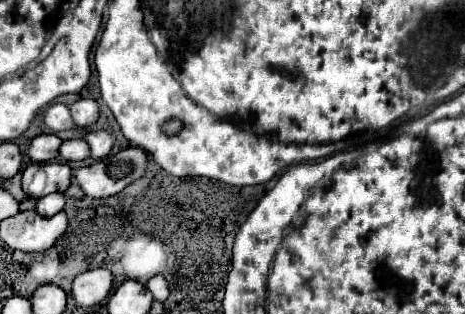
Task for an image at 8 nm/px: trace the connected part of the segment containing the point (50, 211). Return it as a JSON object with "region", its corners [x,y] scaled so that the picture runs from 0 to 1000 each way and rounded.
{"region":[[[105,615],[105,621],[97,621],[97,627],[88,627],[80,640],[80,666],[75,672],[84,685],[92,685],[92,691],[114,691],[118,678],[135,672],[135,659],[140,659],[135,615]]]}

